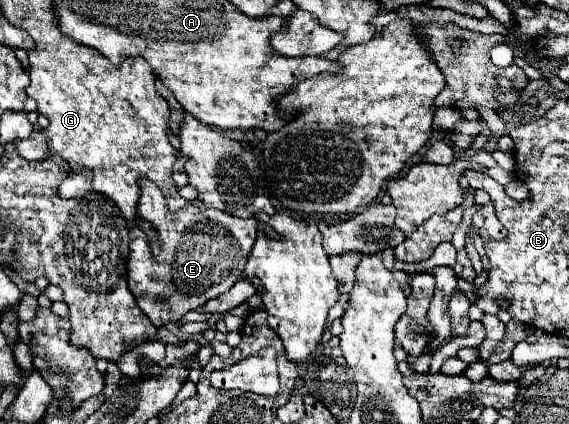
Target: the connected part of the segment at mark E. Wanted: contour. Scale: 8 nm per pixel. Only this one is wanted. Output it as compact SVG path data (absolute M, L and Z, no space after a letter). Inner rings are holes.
M143 179L139 185L143 189L139 199L139 215L153 223L163 245L159 255L151 255L147 235L133 227L129 233L131 251L127 281L139 309L157 329L167 321L177 323L187 311L197 309L205 301L225 293L241 277L247 263L247 249L253 247L259 231L277 239L277 233L255 217L239 219L225 211L201 207L199 203L189 203L181 211L169 213L165 197L153 181Z

